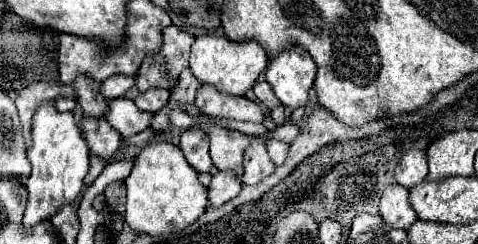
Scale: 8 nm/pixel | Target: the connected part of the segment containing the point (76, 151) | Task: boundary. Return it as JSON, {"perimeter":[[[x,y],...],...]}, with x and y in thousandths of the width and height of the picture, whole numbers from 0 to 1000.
{"perimeter":[[[92,414],[67,488],[67,602],[59,611],[67,717],[59,725],[59,840],[50,873],[50,930],[100,906],[126,848],[155,832],[176,766],[184,709],[184,602],[155,496],[151,463],[121,463],[113,414]]]}

